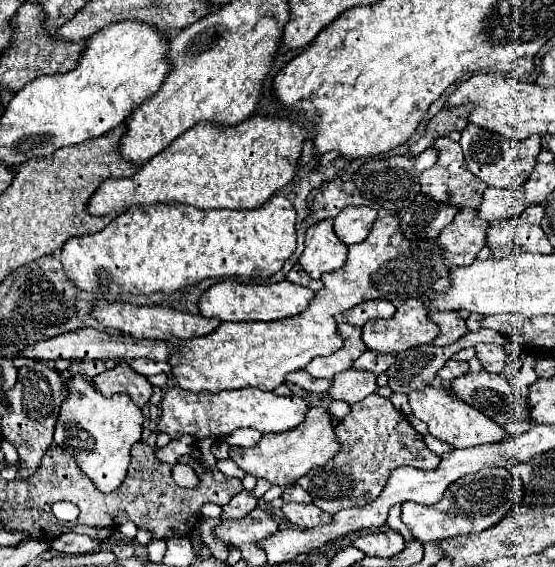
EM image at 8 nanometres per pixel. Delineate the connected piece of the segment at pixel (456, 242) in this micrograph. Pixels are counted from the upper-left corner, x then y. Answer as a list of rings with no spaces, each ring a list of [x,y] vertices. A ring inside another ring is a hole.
[[[461,209],[437,237],[437,247],[443,251],[443,261],[449,267],[471,265],[485,243],[487,225],[477,221],[475,209]]]

